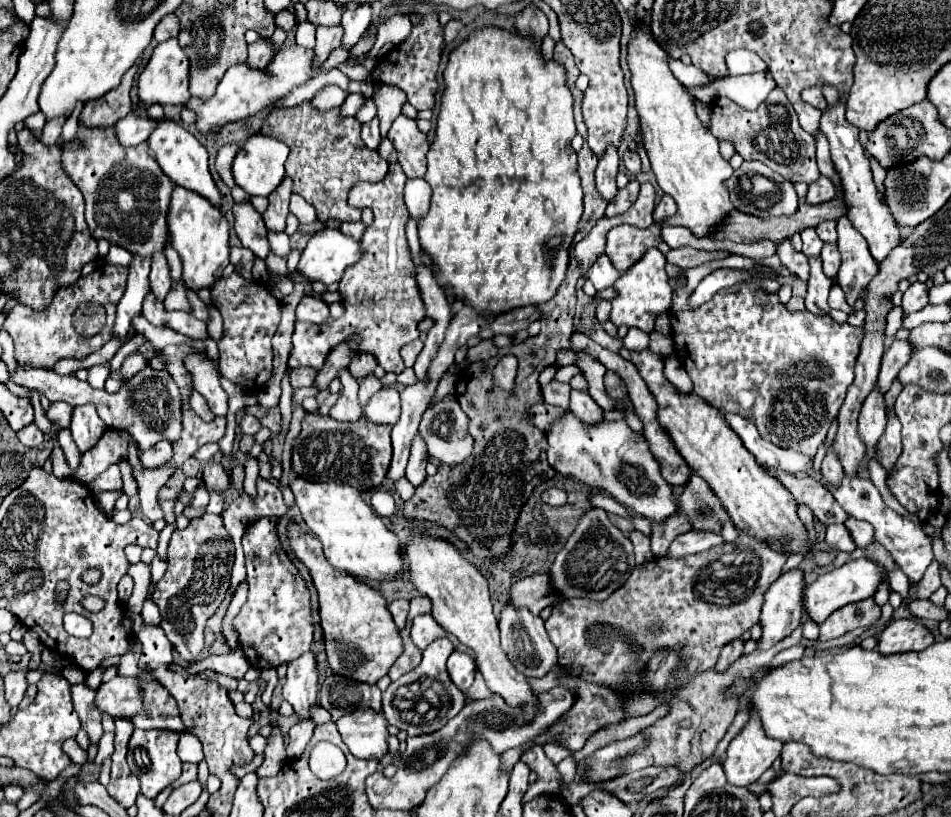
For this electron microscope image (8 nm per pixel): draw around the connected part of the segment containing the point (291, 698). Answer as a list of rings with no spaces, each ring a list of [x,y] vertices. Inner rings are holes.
[[[309,650],[305,656],[287,664],[287,678],[283,684],[283,698],[293,706],[295,714],[303,720],[309,716],[309,706],[317,700],[319,690],[319,672],[317,672],[317,658]]]

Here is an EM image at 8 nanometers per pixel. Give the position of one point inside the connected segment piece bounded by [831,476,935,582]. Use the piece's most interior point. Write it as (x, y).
(910, 547)

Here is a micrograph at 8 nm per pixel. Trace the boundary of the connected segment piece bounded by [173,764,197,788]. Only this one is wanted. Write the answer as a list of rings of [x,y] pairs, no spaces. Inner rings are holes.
[[[183,764],[183,774],[173,782],[173,788],[179,788],[191,780],[197,780],[197,764]]]

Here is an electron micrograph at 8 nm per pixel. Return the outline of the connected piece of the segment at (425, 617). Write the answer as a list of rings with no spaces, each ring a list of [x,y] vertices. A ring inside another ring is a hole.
[[[419,614],[419,616],[413,620],[411,638],[413,638],[413,642],[415,642],[415,646],[417,646],[419,650],[427,648],[433,640],[443,637],[448,637],[454,647],[459,643],[455,636],[447,634],[447,632],[435,622],[435,618],[433,618],[431,614]]]

